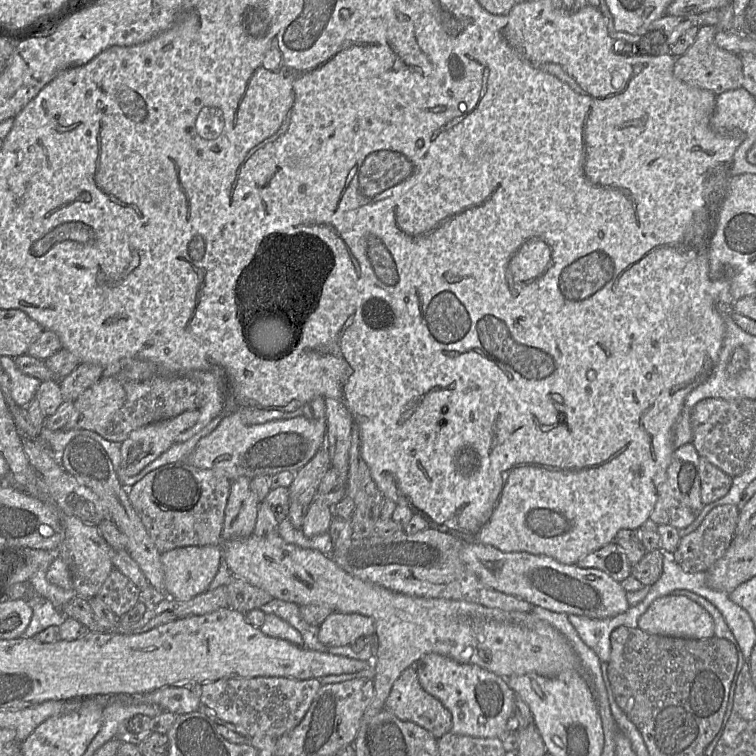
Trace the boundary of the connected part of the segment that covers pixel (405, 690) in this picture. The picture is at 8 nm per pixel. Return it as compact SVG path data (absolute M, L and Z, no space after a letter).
M414 667L406 668L394 682L385 708L402 721L413 722L436 739L452 730L452 715L421 686Z

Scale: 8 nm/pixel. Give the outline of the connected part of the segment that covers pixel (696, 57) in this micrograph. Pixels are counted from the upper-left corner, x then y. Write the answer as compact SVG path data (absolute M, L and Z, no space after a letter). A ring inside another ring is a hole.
M705 25L699 27L693 45L683 55L676 58L673 74L677 79L690 86L720 95L727 91L742 88L743 71L739 56L717 46L715 43L717 32L716 26Z

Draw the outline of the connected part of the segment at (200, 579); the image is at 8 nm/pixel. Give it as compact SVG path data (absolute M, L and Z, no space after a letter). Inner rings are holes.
M188 546L175 548L161 555L167 596L176 600L190 600L208 590L223 561L222 546Z

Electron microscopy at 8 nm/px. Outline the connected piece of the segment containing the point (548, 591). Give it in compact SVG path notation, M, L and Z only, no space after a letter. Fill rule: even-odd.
M464 542L460 558L484 585L553 612L603 619L621 614L630 607L626 590L598 568L563 564L546 555L503 552L476 542Z

